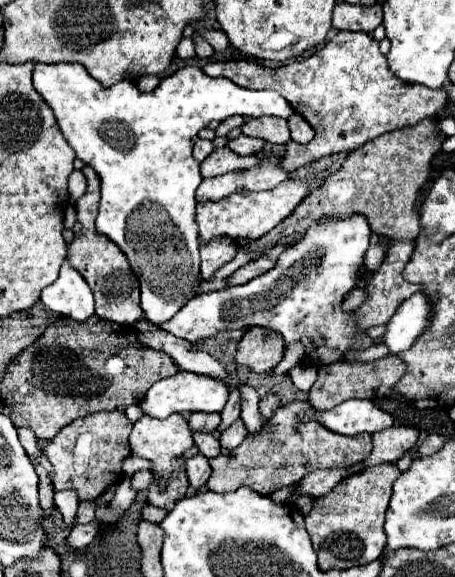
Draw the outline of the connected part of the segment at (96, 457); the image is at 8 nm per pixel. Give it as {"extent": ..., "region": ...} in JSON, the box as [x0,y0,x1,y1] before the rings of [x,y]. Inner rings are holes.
{"extent":[46,412,132,502],"region":[[[96,412],[84,418],[74,420],[66,428],[62,428],[46,446],[46,456],[54,470],[54,490],[76,490],[80,502],[96,500],[106,488],[118,484],[122,480],[122,460],[128,458],[130,444],[128,436],[132,432],[132,422],[124,412]],[[84,434],[84,446],[78,446],[80,436]]]}

